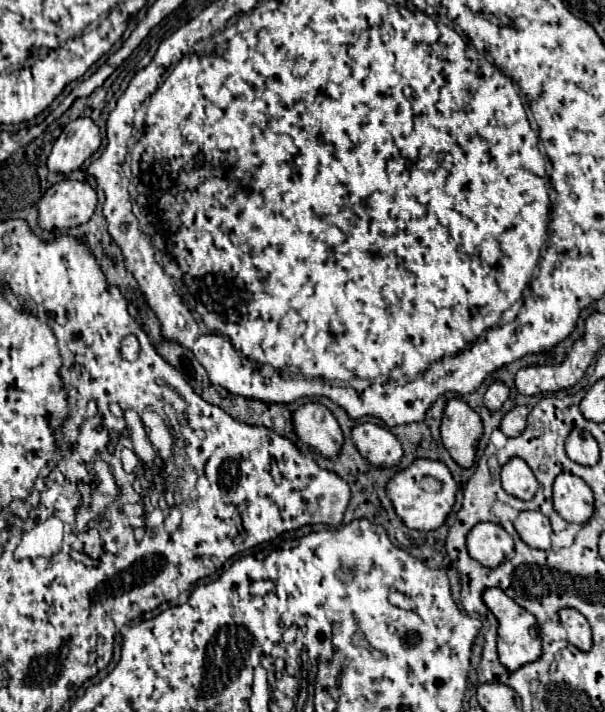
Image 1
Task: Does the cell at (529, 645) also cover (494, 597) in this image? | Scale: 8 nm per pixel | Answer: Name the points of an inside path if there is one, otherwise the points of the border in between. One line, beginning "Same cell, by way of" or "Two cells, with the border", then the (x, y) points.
Same cell, by way of (507, 621)

